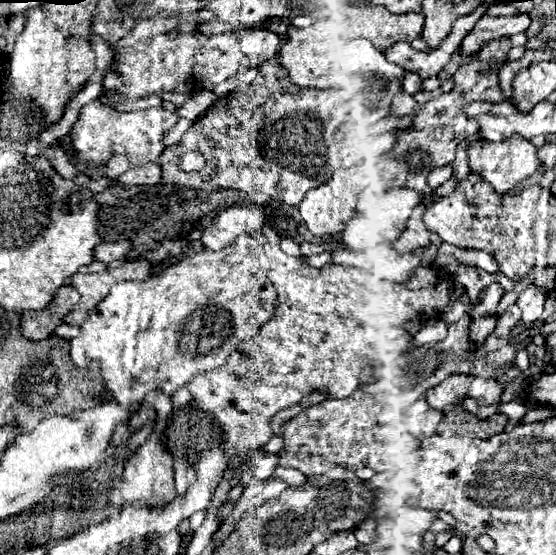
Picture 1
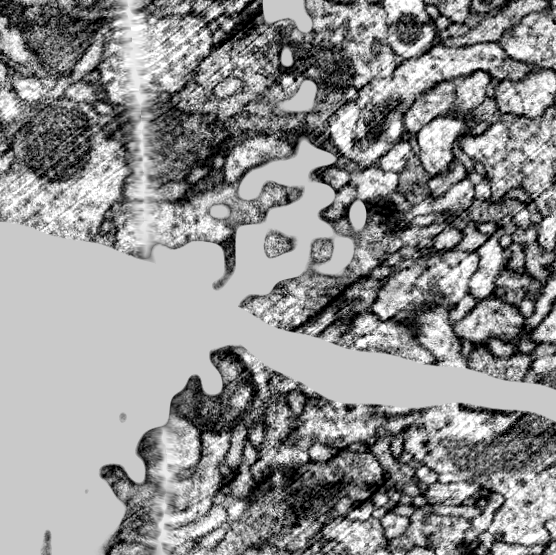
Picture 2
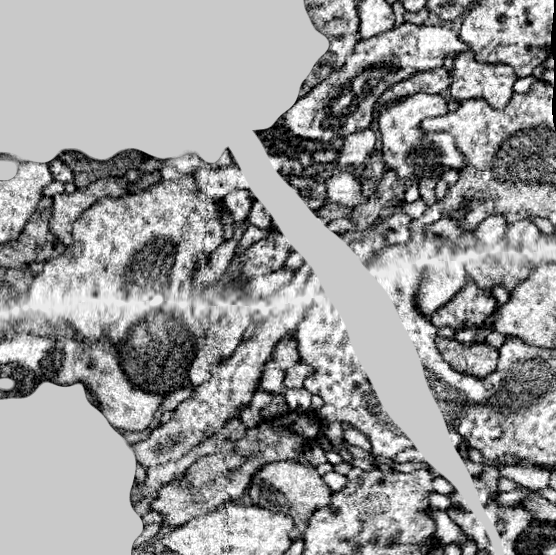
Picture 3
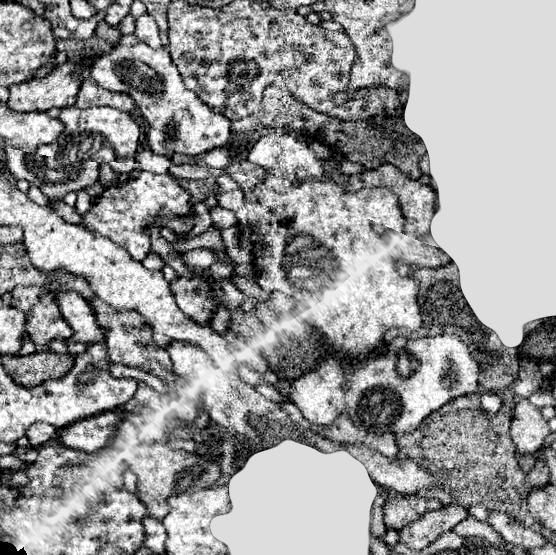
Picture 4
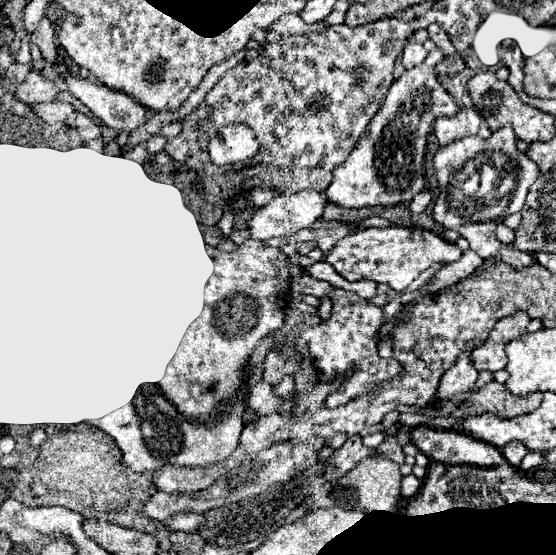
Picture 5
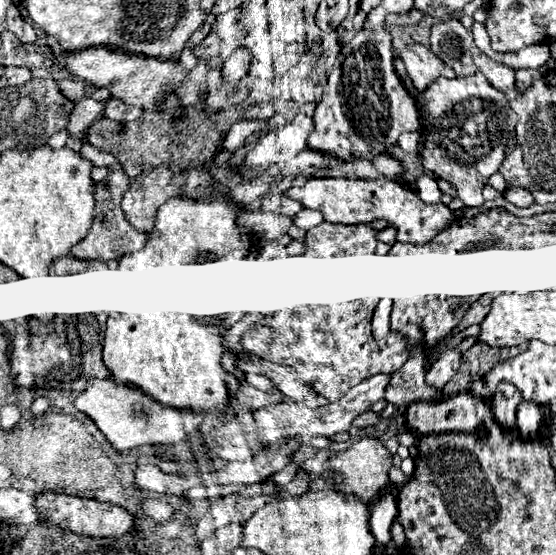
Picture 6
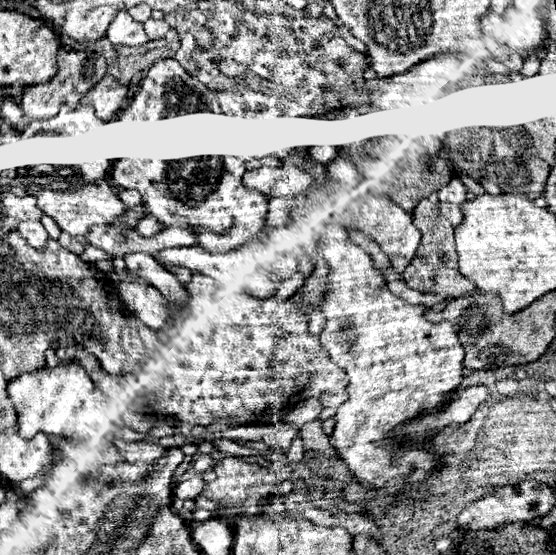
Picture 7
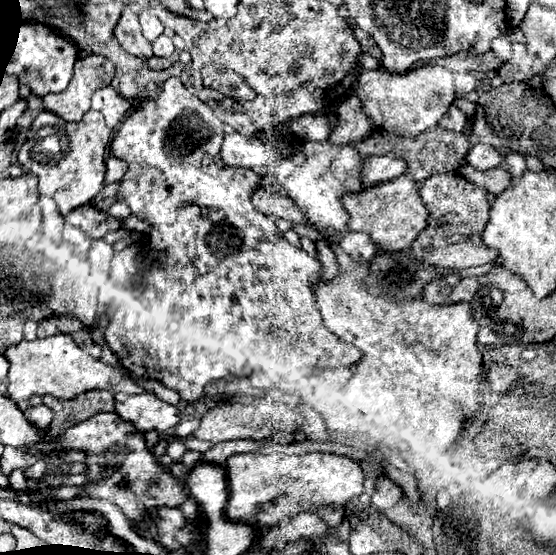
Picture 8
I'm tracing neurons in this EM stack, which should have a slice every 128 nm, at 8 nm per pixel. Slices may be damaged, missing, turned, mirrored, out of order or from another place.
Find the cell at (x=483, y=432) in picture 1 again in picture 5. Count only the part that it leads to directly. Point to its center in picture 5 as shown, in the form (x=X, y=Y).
(x=493, y=398)

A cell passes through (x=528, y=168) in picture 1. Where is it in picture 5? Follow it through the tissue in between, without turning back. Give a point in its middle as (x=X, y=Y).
(x=496, y=102)

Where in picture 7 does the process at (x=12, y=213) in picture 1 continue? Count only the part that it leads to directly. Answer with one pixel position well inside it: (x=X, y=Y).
(x=505, y=246)

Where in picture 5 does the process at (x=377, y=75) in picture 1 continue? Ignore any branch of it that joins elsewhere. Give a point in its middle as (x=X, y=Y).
(x=413, y=55)

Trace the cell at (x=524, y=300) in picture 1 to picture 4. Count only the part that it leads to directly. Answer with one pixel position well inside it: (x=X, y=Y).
(x=12, y=235)

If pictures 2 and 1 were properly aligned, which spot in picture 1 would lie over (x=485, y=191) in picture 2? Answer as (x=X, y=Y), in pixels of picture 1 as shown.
(x=453, y=264)

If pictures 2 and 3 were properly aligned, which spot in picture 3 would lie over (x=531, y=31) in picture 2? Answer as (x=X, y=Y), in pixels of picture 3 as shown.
(x=498, y=15)

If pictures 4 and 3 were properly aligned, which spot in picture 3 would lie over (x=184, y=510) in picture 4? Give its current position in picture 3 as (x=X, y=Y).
(x=268, y=518)

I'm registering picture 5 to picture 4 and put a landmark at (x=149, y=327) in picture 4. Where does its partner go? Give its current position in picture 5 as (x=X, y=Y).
(x=398, y=357)

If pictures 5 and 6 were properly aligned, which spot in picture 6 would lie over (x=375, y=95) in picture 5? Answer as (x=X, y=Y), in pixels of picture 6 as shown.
(x=345, y=32)

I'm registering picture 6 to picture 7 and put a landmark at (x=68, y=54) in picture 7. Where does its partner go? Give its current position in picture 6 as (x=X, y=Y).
(x=465, y=30)

